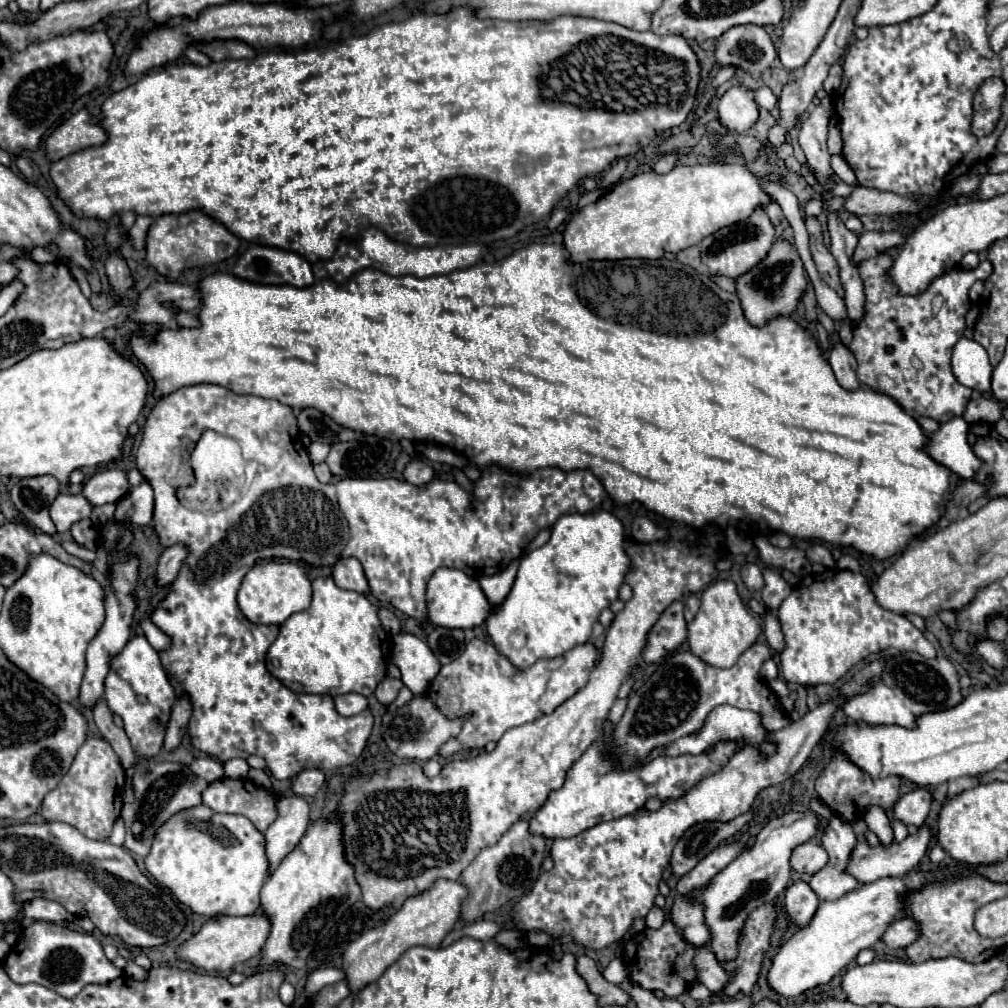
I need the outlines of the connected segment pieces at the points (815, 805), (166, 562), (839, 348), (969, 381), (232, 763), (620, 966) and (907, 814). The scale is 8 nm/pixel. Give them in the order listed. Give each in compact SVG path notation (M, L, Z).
M818 797L810 801L810 809L812 809L816 815L824 817L824 819L830 819L830 817L834 817L834 811L832 811L832 809L830 809L830 807L828 807L824 801L820 801Z
M176 543L172 547L168 547L162 555L160 555L160 561L158 561L158 571L156 571L156 579L158 579L158 585L168 585L176 579L184 559L188 557L188 547L182 545L182 543Z
M838 343L836 347L830 349L828 361L830 361L830 367L832 367L838 383L844 389L848 389L848 391L860 389L860 381L856 377L856 359L850 349L846 349L842 343Z
M962 337L954 351L952 351L952 373L956 379L976 391L990 391L990 377L992 377L992 365L988 361L986 349L972 341Z
M240 757L228 759L224 763L224 775L230 777L230 779L244 779L248 775L248 771L250 771L248 763L244 759L240 759Z
M614 959L614 961L610 961L610 965L604 969L602 975L604 975L610 983L618 985L618 983L622 983L622 979L626 979L628 969L626 969L626 965L622 963L622 959Z
M914 789L898 799L894 805L894 817L900 819L904 825L920 827L930 811L932 793L928 789Z

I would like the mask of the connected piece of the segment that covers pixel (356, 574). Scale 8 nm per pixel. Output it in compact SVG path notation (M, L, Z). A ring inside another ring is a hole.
M338 559L338 563L332 567L332 579L338 583L338 587L368 593L368 583L358 559Z

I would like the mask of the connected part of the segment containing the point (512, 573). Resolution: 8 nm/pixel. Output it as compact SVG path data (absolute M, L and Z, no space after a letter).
M520 557L514 559L514 563L510 563L510 565L506 567L506 571L480 579L480 587L482 587L482 591L484 591L486 597L488 597L488 601L490 601L494 607L502 605L504 599L508 597L508 593L510 593L510 589L512 589L512 585L514 585L514 579L516 579L518 565L520 565Z

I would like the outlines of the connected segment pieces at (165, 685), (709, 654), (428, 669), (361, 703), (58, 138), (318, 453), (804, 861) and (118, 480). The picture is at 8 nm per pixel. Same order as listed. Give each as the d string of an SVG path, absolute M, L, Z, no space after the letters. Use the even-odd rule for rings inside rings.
M134 635L126 647L110 659L110 671L104 679L104 699L112 713L122 717L124 731L136 757L144 759L158 755L162 749L166 725L170 721L170 709L176 703L176 691L160 663L158 651L144 635Z
M716 581L704 589L700 611L694 623L688 625L688 645L694 655L714 667L732 667L738 657L756 643L758 635L760 625L742 603L734 581Z
M398 633L394 637L390 659L396 667L400 667L402 681L414 695L424 693L440 671L440 663L434 659L430 647L410 633Z
M346 693L346 695L338 695L334 697L334 703L336 703L336 711L340 715L358 715L360 711L364 711L368 707L368 699L360 693Z
M86 109L72 115L66 123L62 123L48 139L46 151L50 161L64 159L72 153L102 145L106 141L106 131L94 119L94 115Z
M310 443L308 453L312 461L324 461L324 455L328 455L328 449L332 447L332 443Z
M808 841L808 843L802 843L794 849L790 863L792 863L794 871L814 875L816 871L820 871L828 863L828 853L822 845Z
M104 469L100 473L96 473L94 477L88 479L88 483L84 483L82 487L82 495L94 505L104 505L104 503L116 503L118 499L122 499L126 493L130 491L130 483L128 483L128 473L126 469Z

